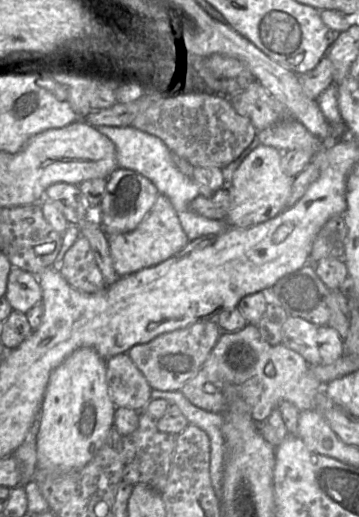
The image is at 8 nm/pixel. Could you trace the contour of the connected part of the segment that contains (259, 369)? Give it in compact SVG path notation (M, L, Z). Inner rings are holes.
M247 324L238 331L222 332L202 367L184 384L180 392L193 405L212 413L222 414L225 409L224 385L234 385L237 388L250 407L253 420L257 423L265 421L273 409L278 409L282 401L293 403L299 411L313 410L316 395L323 389L323 384L313 376L309 364L300 354L282 343L275 346L269 345L263 340L258 326L252 324Z

